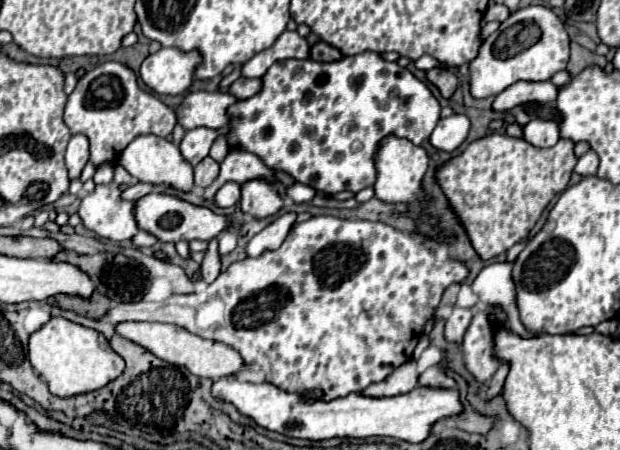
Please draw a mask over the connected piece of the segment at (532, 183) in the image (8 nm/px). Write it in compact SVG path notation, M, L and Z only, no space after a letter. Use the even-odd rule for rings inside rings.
M489 132L435 172L443 194L455 198L449 200L449 206L465 226L469 242L481 260L495 258L523 240L545 206L567 188L577 164L573 146L573 142L559 140L551 148L535 148L523 138Z

